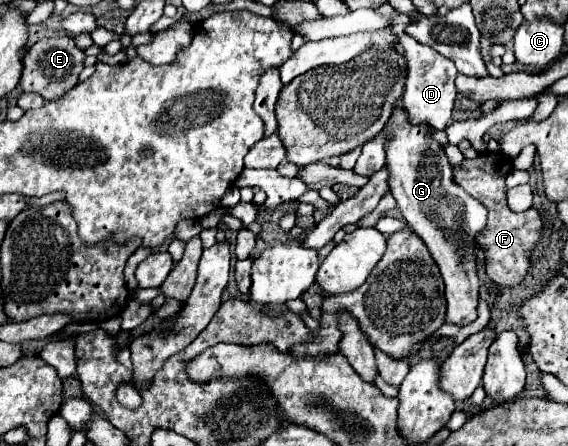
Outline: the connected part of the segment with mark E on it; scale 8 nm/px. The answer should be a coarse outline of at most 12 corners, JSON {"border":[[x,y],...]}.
{"border":[[71,37],[41,39],[23,59],[23,91],[61,99],[85,53]]}

